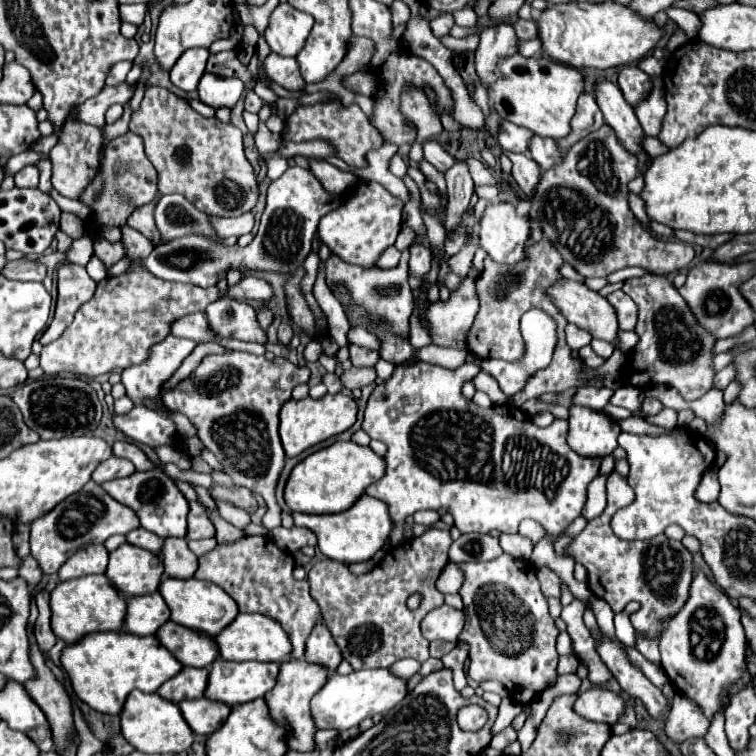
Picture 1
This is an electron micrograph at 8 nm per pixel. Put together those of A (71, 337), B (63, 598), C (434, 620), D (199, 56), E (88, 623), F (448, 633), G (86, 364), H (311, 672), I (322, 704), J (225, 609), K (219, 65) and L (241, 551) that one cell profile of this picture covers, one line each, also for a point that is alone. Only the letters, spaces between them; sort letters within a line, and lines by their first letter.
A G
B E
C F
D
H
I
J
K
L

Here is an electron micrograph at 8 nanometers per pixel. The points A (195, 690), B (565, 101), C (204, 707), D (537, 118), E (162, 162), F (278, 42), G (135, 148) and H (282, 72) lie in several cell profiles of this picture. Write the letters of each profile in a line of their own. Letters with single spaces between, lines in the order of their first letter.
A
B D
C
E
F
G
H

